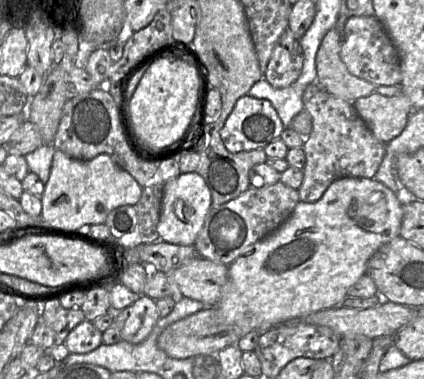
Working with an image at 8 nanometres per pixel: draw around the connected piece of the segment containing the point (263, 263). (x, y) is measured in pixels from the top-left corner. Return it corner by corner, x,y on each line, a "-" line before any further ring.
346,177
334,181
314,203
298,202
289,218
274,232
250,246
228,266
228,281
222,296
215,306
223,317
223,322
242,329
242,337
251,331
264,332
294,319
302,319
321,310
331,309
343,302
348,290
367,272
367,264
373,254
383,245
400,236
403,207
397,194
375,179

